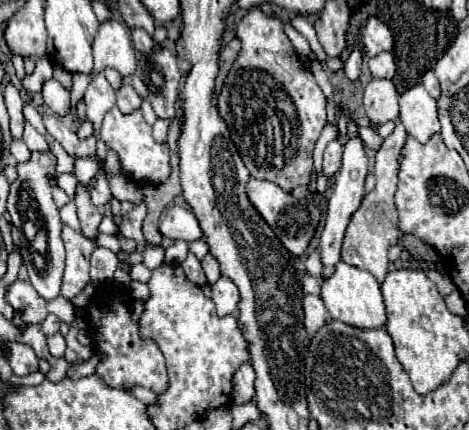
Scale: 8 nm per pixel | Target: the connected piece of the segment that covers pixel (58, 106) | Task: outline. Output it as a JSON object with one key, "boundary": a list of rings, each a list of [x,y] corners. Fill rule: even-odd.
{"boundary":[[[48,79],[42,85],[42,97],[54,113],[58,113],[58,115],[70,113],[70,99],[68,99],[70,93],[56,79]]]}

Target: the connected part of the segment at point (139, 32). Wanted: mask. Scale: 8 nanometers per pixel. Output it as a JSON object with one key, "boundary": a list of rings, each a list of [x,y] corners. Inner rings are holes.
{"boundary":[[[132,29],[130,35],[132,35],[132,41],[134,41],[134,47],[136,47],[140,53],[150,53],[150,51],[152,51],[154,41],[152,41],[152,37],[150,37],[144,29]]]}

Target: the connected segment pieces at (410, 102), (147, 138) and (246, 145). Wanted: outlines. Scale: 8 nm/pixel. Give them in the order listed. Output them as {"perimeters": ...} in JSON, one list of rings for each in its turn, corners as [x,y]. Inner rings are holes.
{"perimeters":[[[[422,85],[406,89],[400,93],[400,115],[398,121],[404,125],[408,135],[426,143],[434,133],[440,131],[440,121],[436,113],[436,99],[432,99]]],[[[118,107],[110,109],[104,115],[104,123],[100,129],[100,139],[118,153],[122,173],[134,179],[140,185],[158,185],[164,183],[172,171],[170,167],[170,149],[166,143],[158,143],[152,137],[152,125],[148,125],[142,117],[142,111],[136,109],[134,113],[122,113]]],[[[254,7],[238,23],[236,35],[242,41],[242,51],[218,95],[218,109],[230,129],[232,141],[252,177],[272,181],[284,191],[292,191],[298,185],[308,185],[312,175],[312,149],[326,125],[324,93],[306,65],[300,65],[300,61],[296,59],[296,51],[288,35],[284,33],[282,19],[268,17],[258,7]]]]}

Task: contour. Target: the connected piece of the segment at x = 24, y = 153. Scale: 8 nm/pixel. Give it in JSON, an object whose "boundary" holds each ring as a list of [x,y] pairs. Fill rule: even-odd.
{"boundary":[[[20,139],[12,141],[12,145],[10,145],[10,151],[12,151],[12,155],[16,157],[16,161],[26,161],[26,159],[30,157],[30,151],[28,151],[28,147],[26,147],[26,145],[24,145],[24,141],[20,141]]]}

